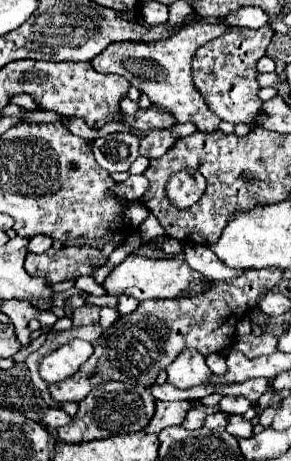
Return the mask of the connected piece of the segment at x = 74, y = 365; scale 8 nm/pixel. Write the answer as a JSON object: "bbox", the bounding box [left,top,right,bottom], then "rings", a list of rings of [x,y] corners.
{"bbox":[40,339,92,383],"rings":[[[74,339],[66,345],[62,345],[60,349],[56,349],[54,353],[50,353],[48,357],[44,357],[44,361],[40,363],[40,375],[46,383],[56,383],[62,381],[70,375],[74,375],[80,365],[90,357],[92,353],[92,343],[84,341],[84,339]]]}

